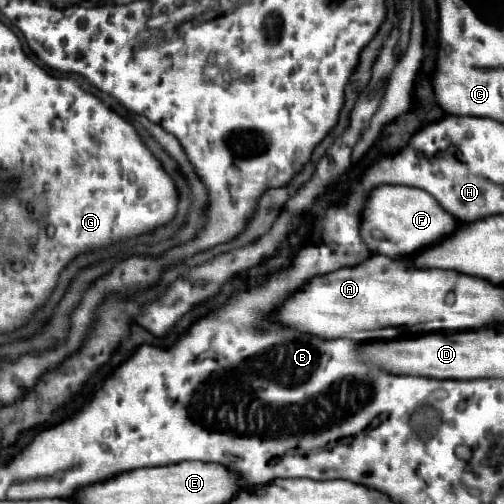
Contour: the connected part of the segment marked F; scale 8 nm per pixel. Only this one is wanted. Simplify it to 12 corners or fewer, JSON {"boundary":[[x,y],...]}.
{"boundary":[[380,185],[360,211],[372,253],[406,259],[458,221],[426,191]]}

